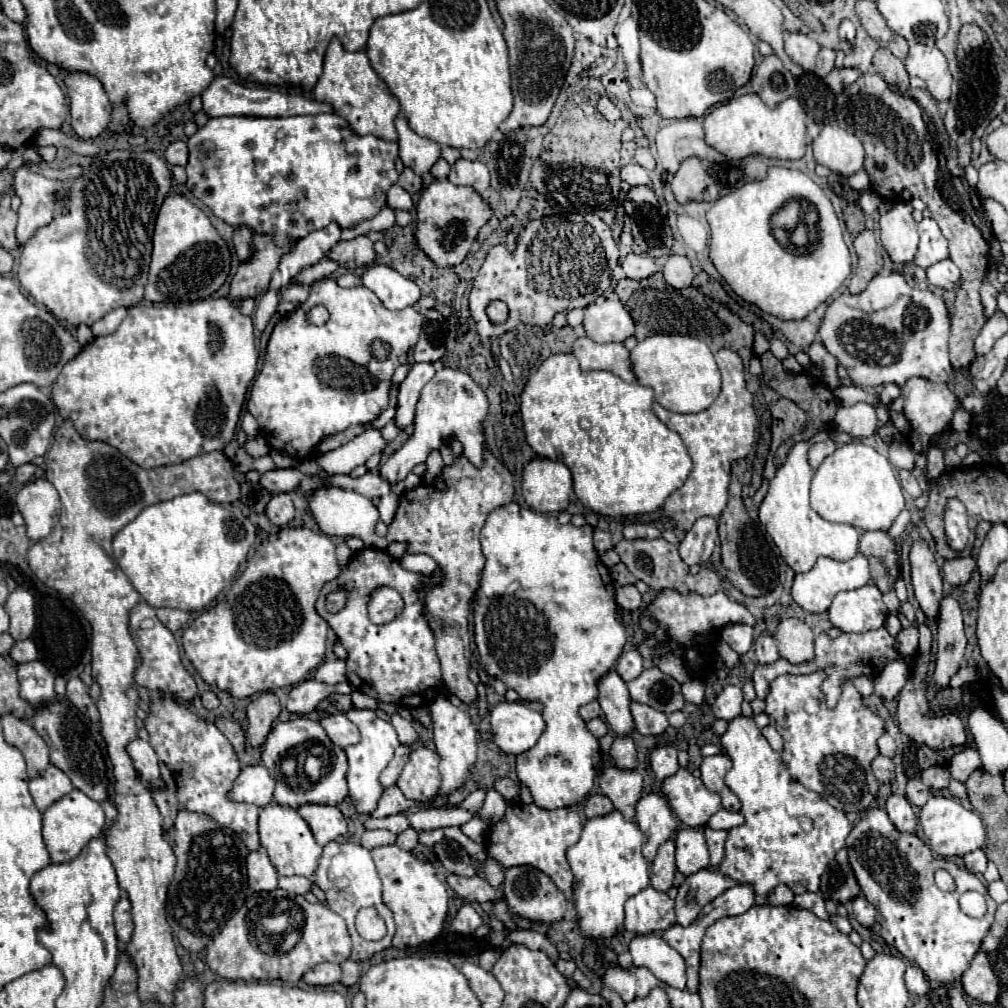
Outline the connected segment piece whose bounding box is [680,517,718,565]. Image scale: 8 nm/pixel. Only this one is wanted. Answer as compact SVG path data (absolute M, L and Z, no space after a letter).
M700 517L694 527L686 533L684 541L680 543L680 557L688 565L696 565L702 561L704 553L704 541L712 529L718 529L718 519L714 517Z

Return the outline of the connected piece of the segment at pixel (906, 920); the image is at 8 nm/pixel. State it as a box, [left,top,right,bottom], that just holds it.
[846,809,998,981]

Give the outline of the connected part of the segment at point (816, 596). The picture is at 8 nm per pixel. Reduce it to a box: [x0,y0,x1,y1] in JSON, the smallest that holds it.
[792,553,872,613]

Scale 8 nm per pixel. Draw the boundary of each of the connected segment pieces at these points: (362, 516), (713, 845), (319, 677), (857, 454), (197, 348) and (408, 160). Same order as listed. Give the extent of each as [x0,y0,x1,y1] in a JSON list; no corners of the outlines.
[[308,485,388,549],[704,827,728,869],[314,659,346,685],[810,441,904,531],[52,297,258,469],[396,115,440,175]]

